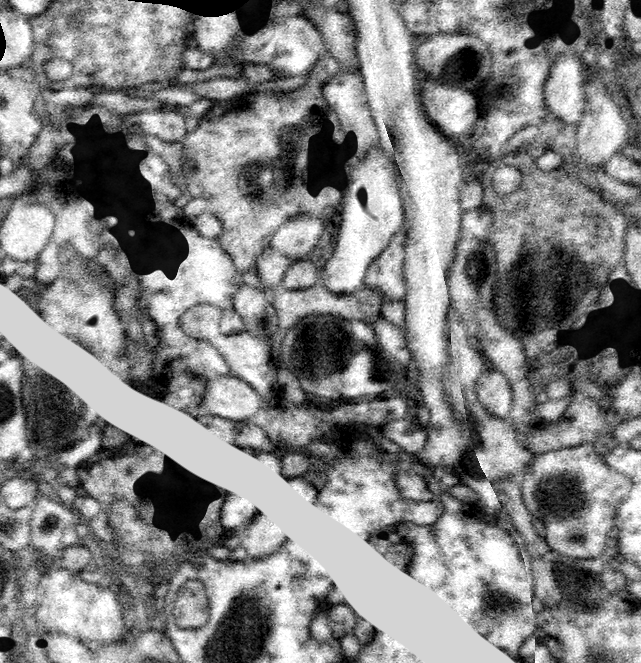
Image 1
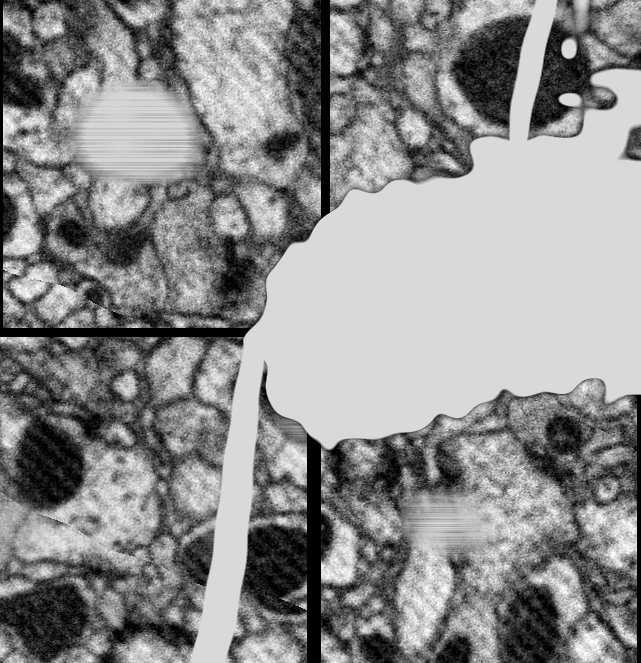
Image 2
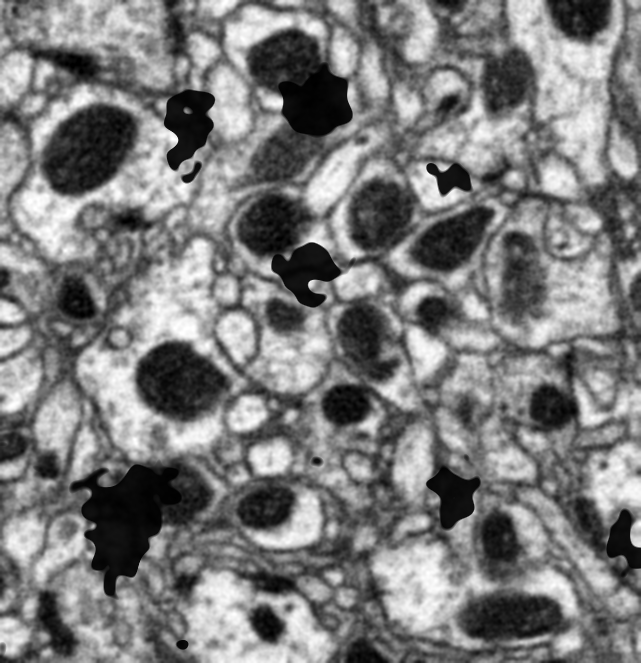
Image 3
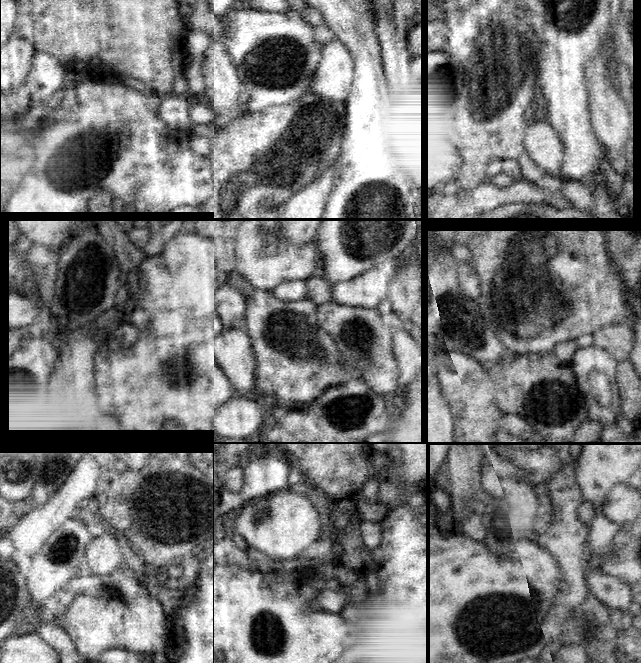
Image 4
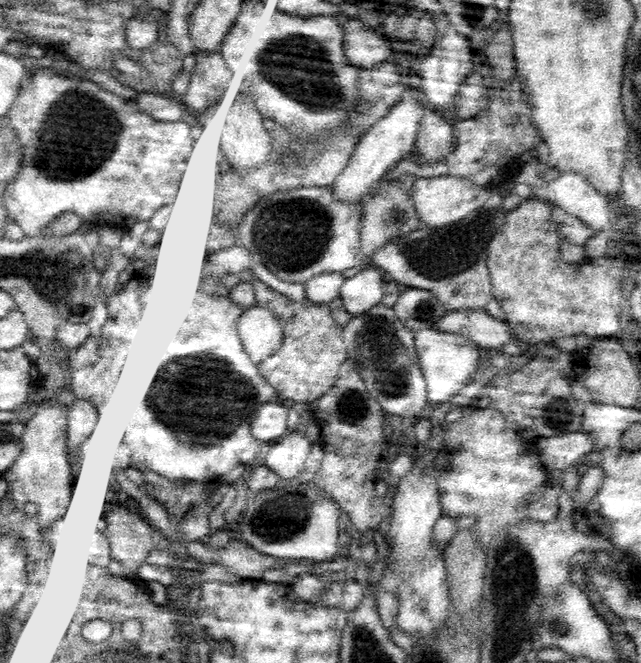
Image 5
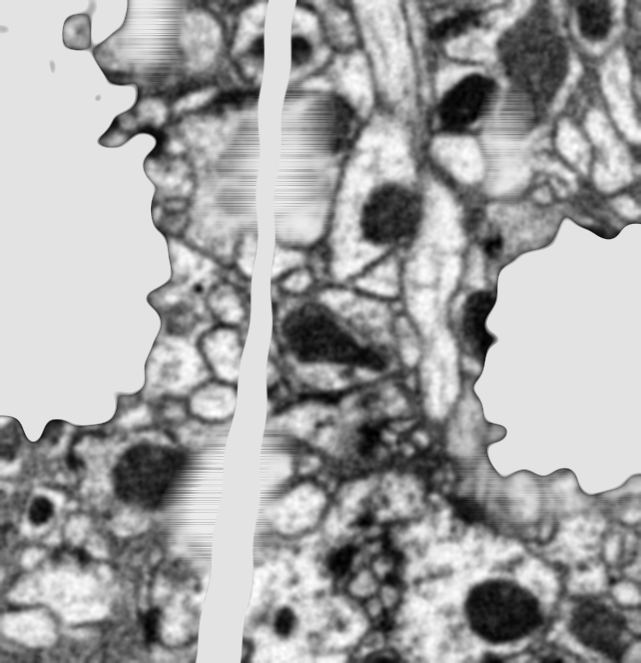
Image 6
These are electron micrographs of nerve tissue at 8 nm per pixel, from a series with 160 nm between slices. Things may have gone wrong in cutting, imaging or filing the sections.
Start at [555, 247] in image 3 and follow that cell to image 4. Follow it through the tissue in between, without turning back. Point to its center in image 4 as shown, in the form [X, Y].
[499, 51]

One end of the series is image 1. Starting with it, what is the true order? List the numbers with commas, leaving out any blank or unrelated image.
1, 6, 4, 3, 5, 2

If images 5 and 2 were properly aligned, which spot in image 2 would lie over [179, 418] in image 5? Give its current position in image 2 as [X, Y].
[492, 77]

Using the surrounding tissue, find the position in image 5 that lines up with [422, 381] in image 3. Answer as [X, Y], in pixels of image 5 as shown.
[431, 384]

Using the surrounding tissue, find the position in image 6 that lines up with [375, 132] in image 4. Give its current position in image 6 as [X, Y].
[396, 127]

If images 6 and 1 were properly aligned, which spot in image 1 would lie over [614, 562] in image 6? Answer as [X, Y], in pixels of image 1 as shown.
[605, 538]

